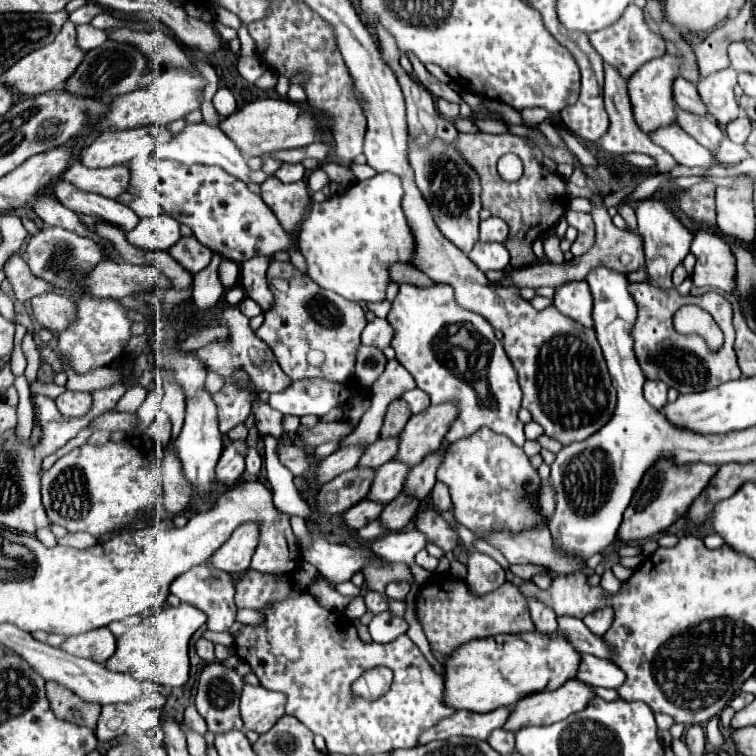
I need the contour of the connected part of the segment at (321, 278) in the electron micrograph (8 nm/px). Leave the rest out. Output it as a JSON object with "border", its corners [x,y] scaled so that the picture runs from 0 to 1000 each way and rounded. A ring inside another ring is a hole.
{"border":[[[500,229],[492,237],[466,242],[450,258],[439,258],[426,269],[410,263],[402,290],[394,298],[394,321],[405,343],[405,356],[399,361],[421,380],[442,385],[460,398],[479,403],[508,398],[516,374],[516,353],[521,348],[545,351],[550,335],[550,316],[532,279],[532,261],[534,250],[529,234],[521,229]]]}

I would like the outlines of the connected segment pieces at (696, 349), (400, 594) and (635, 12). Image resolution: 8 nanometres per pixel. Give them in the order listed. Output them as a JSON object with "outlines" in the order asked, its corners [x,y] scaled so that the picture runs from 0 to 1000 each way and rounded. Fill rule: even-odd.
{"outlines":[[[[833,374],[833,390],[844,403],[844,427],[839,430],[839,464],[854,501],[878,504],[884,512],[892,512],[905,522],[944,515],[960,504],[981,499],[968,462],[971,433],[966,427],[966,401],[952,388],[939,385],[923,393],[905,393],[894,382],[873,382],[862,374]],[[910,398],[923,398],[923,406],[937,411],[955,435],[958,456],[950,467],[937,467],[934,454],[926,446],[905,446],[892,438],[889,417]]],[[[521,769],[521,771],[513,771],[511,776],[511,787],[516,792],[526,792],[526,795],[534,795],[537,787],[542,784],[542,771],[540,769]]],[[[833,7],[828,12],[828,17],[823,20],[823,25],[817,30],[812,30],[812,36],[804,36],[802,41],[791,41],[780,46],[780,57],[788,65],[788,70],[796,75],[799,83],[810,86],[823,104],[833,104],[854,81],[865,78],[865,75],[876,75],[878,65],[881,65],[881,54],[876,46],[865,44],[852,25],[849,12],[844,12],[841,7]]]]}

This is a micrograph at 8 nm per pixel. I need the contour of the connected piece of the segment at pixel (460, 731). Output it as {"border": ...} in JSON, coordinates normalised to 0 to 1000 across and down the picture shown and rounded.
{"border":[[[659,935],[646,943],[627,943],[627,940],[603,940],[595,951],[582,954],[579,959],[569,962],[563,972],[558,972],[556,983],[566,983],[574,978],[593,978],[601,972],[611,975],[627,975],[627,978],[643,978],[651,964],[659,964],[669,956],[675,946],[675,935]]]}

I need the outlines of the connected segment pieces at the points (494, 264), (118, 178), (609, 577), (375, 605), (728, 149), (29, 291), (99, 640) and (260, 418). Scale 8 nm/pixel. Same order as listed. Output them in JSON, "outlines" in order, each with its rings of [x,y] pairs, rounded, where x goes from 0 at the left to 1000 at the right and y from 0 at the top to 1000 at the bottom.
{"outlines":[[[[632,319],[627,329],[619,335],[619,340],[638,356],[659,356],[667,358],[675,348],[675,335],[667,321],[651,321],[651,319]]],[[[98,216],[82,229],[79,237],[95,242],[106,253],[151,263],[164,253],[164,239],[169,239],[169,224],[164,218],[153,218],[146,224],[119,224],[108,216]]],[[[803,754],[795,763],[794,774],[804,782],[804,784],[817,784],[823,771],[810,761],[810,754]]],[[[492,782],[481,787],[481,798],[484,798],[484,808],[492,811],[492,813],[505,811],[505,808],[511,808],[511,803],[513,803],[513,800],[511,800],[511,792],[508,792],[505,787],[495,787]]],[[[958,184],[958,187],[955,187],[955,194],[950,194],[950,200],[944,202],[944,208],[947,208],[947,213],[950,213],[952,218],[960,221],[960,218],[974,218],[974,216],[989,210],[992,202],[987,200],[984,192],[974,192],[974,189],[968,189],[966,184]]],[[[26,335],[13,337],[13,343],[5,348],[5,361],[19,382],[19,393],[26,401],[40,398],[45,390],[53,390],[56,385],[71,385],[71,380],[66,380],[63,374],[56,374],[56,369],[45,369],[45,364],[40,361]]],[[[130,829],[124,835],[114,835],[93,843],[82,858],[93,866],[124,872],[127,877],[140,877],[153,864],[153,843],[143,829]]],[[[333,533],[333,544],[339,546],[339,565],[347,575],[360,575],[365,578],[368,586],[376,586],[376,567],[373,567],[373,557],[376,557],[376,549],[370,544],[362,544],[357,541],[354,533]]]]}

